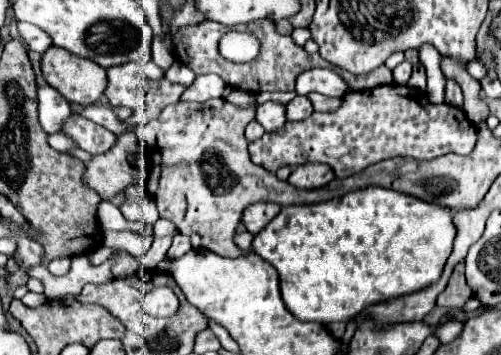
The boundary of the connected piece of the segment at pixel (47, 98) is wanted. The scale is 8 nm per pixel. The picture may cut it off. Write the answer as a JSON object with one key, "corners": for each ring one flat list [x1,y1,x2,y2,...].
{"corners":[[51,86,39,88,39,122,47,134,61,132,63,124,71,116,69,102]]}

